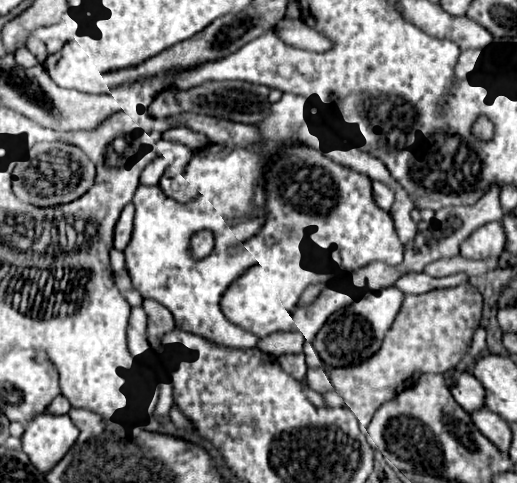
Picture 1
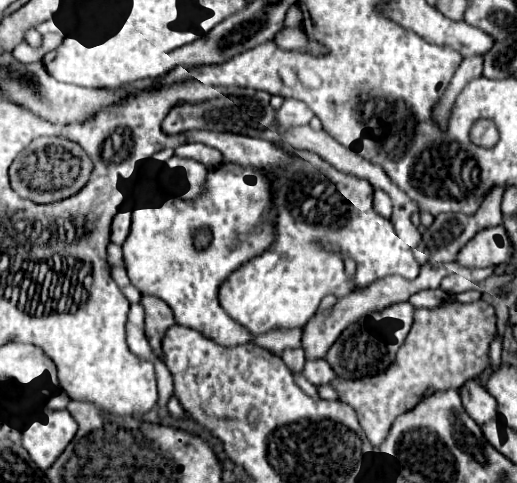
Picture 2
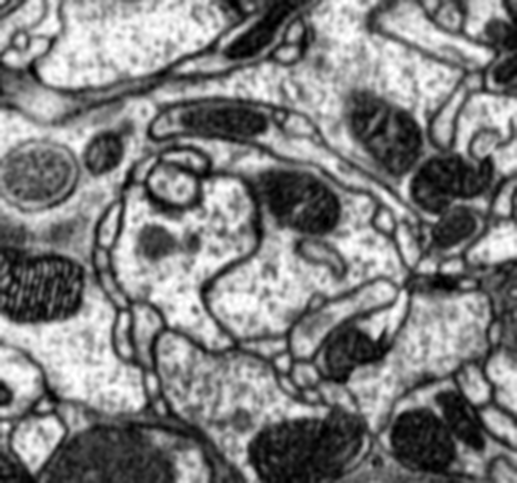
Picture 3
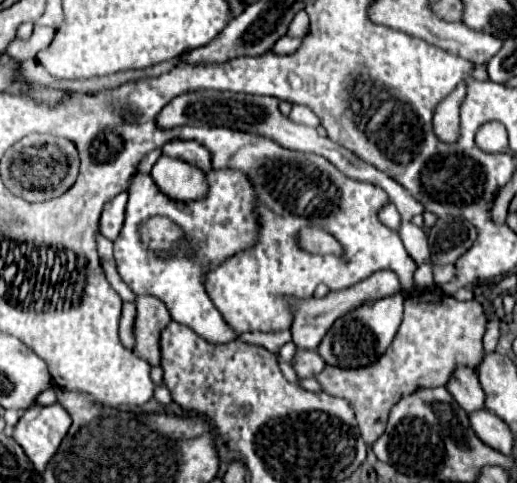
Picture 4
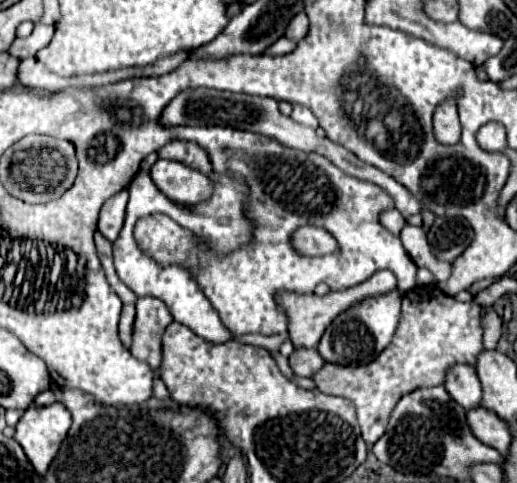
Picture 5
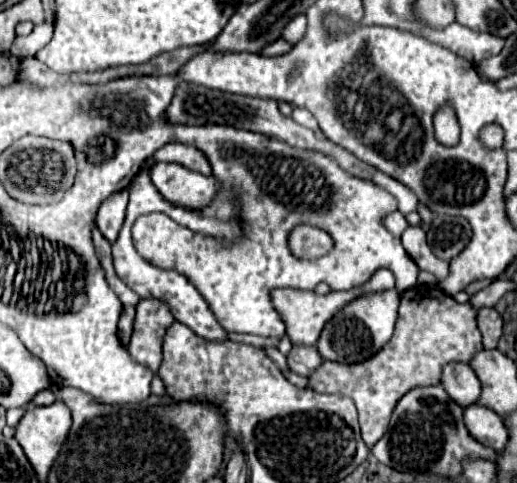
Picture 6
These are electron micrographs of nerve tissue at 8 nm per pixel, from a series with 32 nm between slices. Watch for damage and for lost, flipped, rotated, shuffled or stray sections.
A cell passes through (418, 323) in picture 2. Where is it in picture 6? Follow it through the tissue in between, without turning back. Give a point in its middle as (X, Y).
(433, 330)

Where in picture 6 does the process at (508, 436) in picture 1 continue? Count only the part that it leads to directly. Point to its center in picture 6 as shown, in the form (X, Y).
(488, 428)

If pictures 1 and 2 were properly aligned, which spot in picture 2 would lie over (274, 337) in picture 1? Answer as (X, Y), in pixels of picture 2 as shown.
(273, 331)

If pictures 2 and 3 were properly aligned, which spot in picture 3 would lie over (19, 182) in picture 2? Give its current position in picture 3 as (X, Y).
(7, 186)

